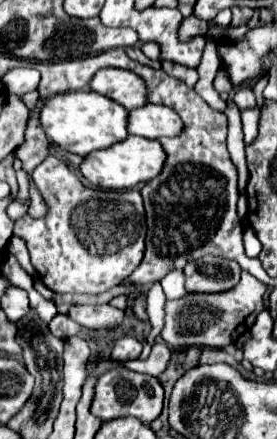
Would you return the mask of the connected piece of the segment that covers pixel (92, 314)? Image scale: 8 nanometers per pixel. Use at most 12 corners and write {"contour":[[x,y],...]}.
{"contour":[[111,304],[73,306],[69,316],[85,328],[113,332],[125,312]]}

